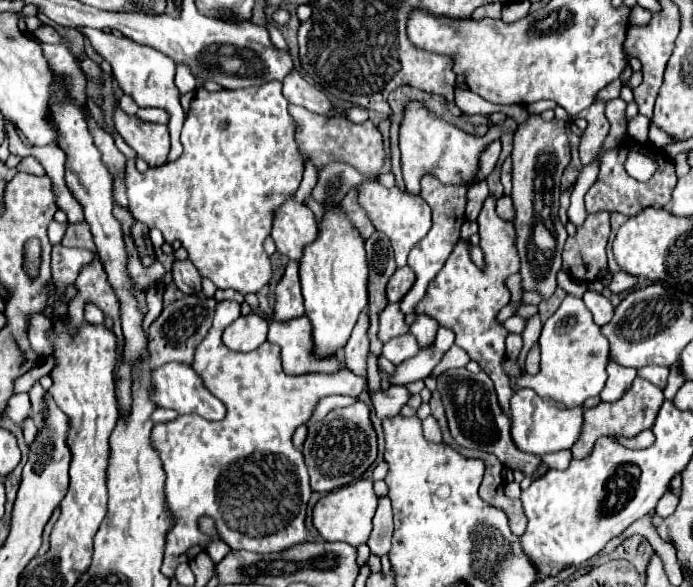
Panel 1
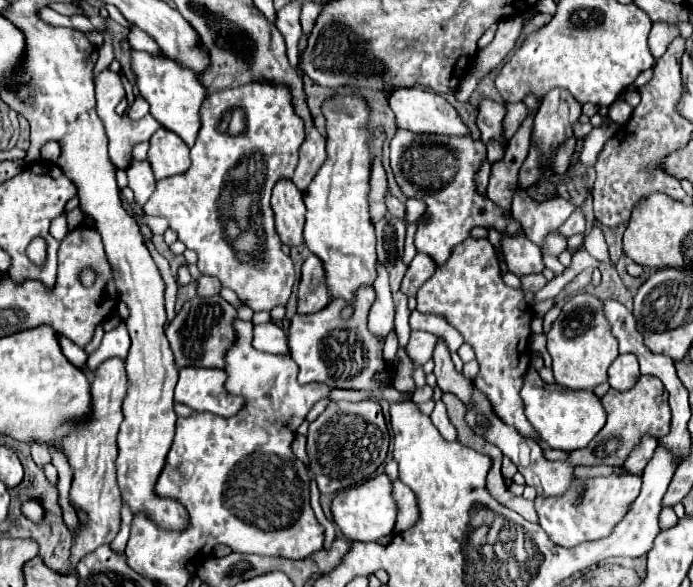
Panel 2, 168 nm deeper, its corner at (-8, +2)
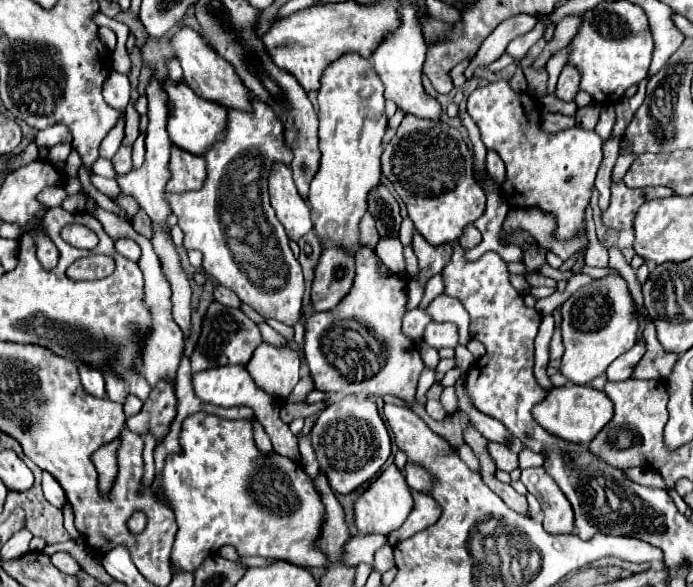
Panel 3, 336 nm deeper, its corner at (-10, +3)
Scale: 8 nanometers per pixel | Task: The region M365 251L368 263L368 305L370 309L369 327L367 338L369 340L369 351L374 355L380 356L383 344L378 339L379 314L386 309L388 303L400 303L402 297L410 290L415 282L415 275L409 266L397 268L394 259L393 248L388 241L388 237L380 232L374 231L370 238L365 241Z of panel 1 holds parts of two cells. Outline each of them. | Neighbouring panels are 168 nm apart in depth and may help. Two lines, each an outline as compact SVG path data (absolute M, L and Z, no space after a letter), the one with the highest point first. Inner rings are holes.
M374 231L372 236L365 241L365 251L369 269L367 307L370 309L367 338L369 340L369 351L380 356L383 344L378 339L379 314L388 305L386 286L388 279L395 274L397 267L393 248L388 237L384 234Z
M409 266L397 268L395 274L387 282L386 297L388 303L400 303L402 297L410 290L414 282L415 275Z

